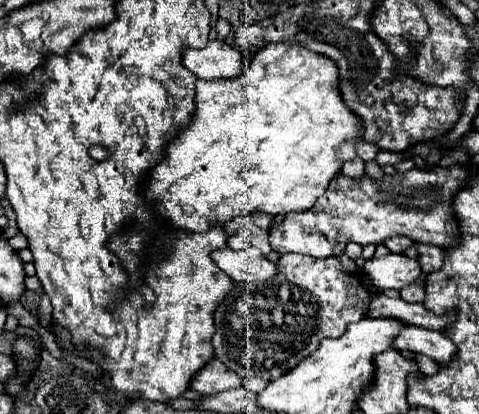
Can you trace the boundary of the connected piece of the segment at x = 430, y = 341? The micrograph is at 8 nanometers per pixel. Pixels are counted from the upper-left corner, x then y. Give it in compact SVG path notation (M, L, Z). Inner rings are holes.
M406 327L402 329L402 333L398 333L400 337L394 339L394 349L398 351L410 351L414 355L422 353L430 359L434 359L436 363L448 363L454 359L456 355L456 347L448 337L442 337L440 331L432 331L432 329L422 329L422 327Z

